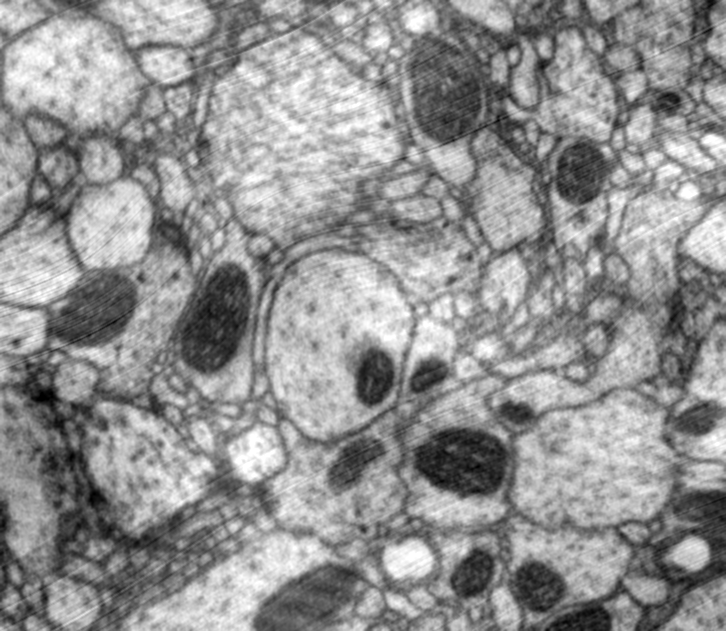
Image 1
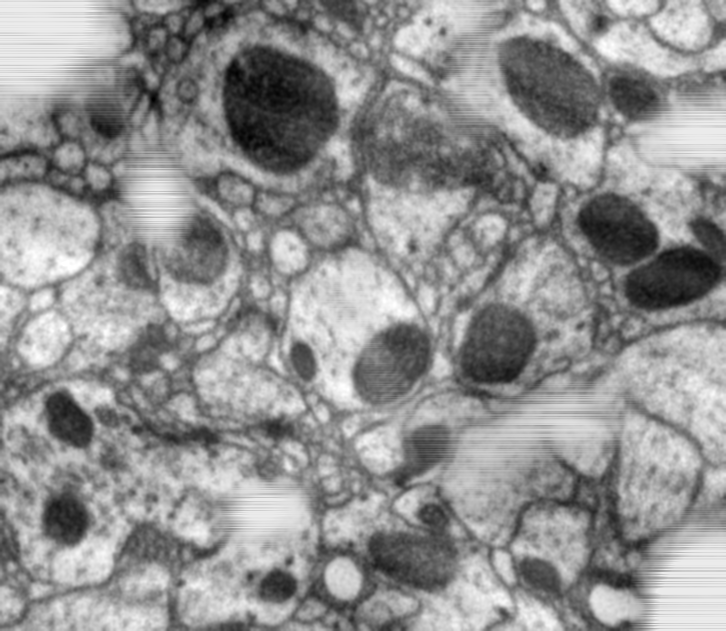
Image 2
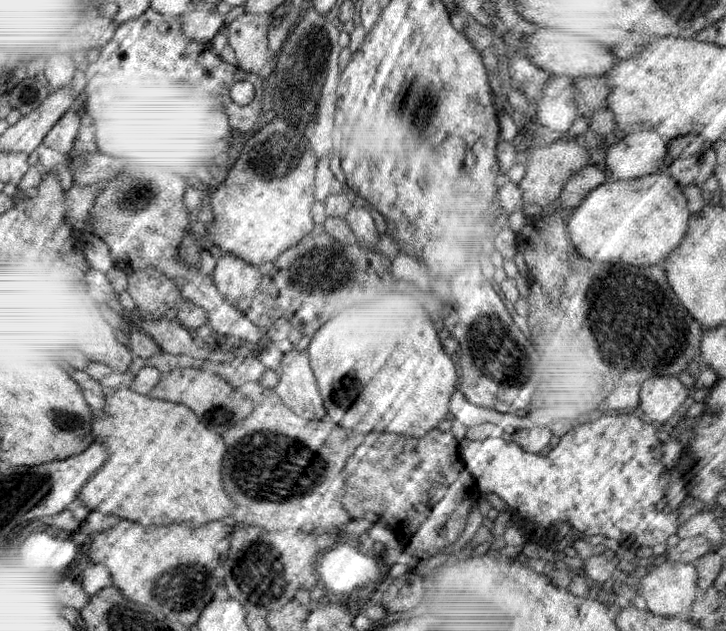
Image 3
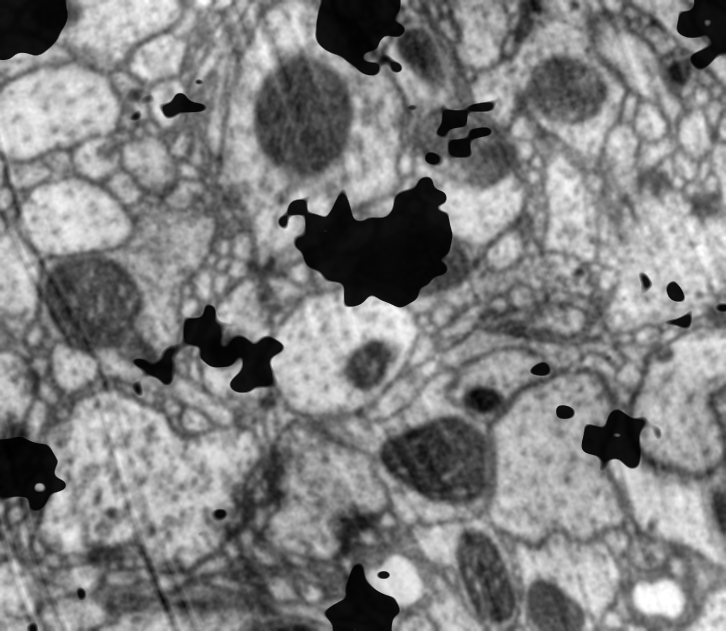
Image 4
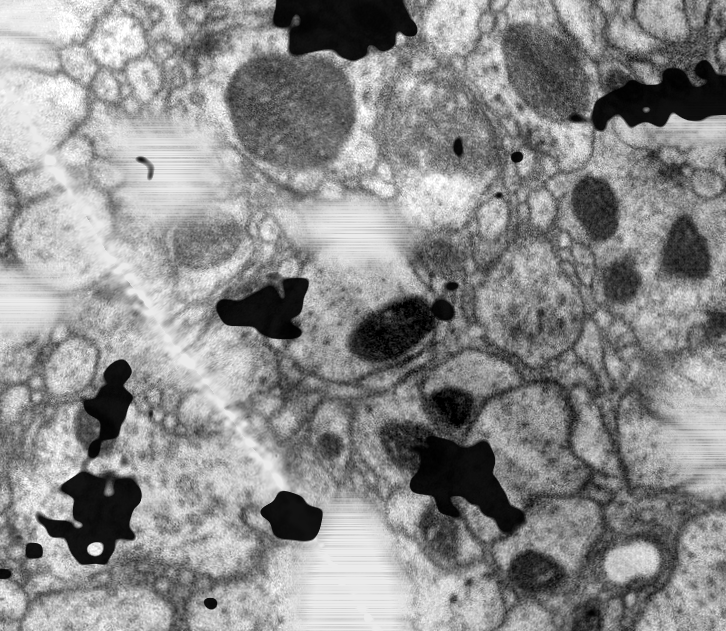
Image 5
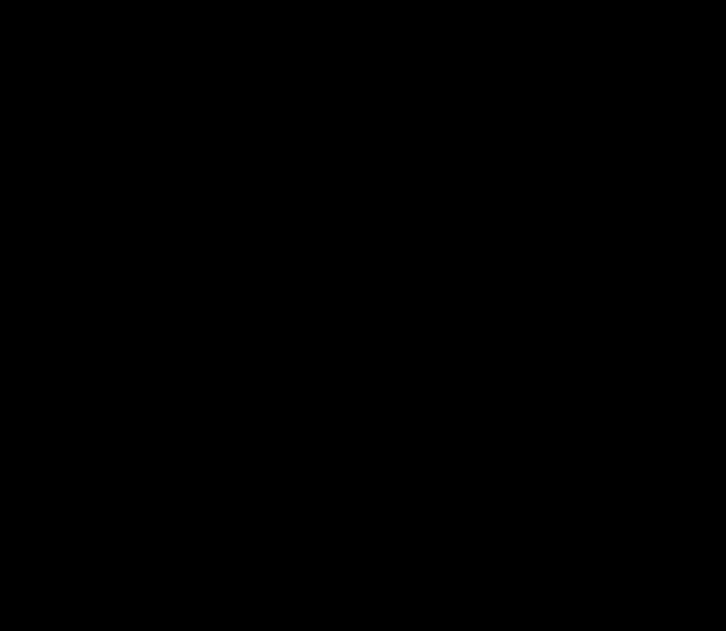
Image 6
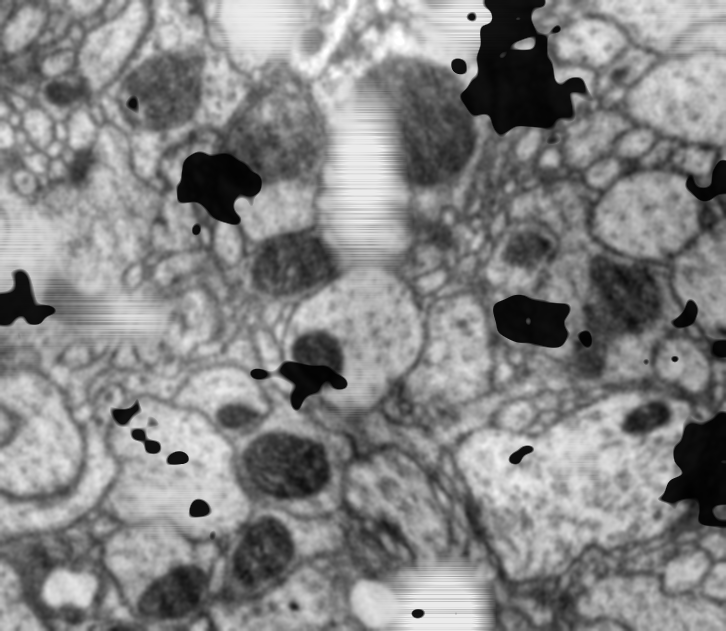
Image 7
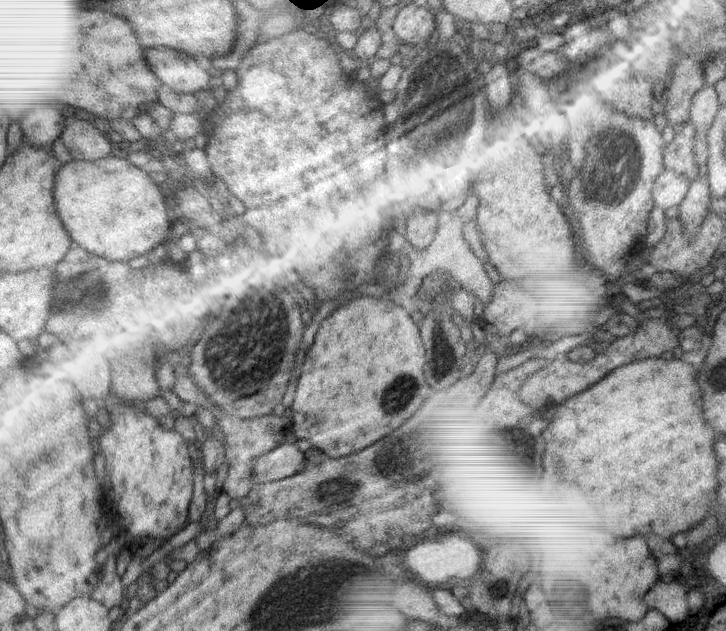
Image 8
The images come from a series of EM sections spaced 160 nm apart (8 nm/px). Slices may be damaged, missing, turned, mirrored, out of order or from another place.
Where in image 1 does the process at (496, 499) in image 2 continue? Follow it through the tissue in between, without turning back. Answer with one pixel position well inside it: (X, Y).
(593, 469)

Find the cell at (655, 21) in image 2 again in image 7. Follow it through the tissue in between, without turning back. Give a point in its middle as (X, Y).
(24, 25)

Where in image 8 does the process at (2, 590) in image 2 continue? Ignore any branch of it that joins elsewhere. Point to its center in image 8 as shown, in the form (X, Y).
(84, 625)

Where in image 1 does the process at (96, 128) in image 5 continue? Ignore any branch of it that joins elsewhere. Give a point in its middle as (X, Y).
(176, 190)

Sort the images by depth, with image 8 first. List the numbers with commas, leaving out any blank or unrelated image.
8, 1, 3, 4, 7, 5, 2

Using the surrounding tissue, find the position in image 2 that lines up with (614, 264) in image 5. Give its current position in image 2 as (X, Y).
(638, 279)

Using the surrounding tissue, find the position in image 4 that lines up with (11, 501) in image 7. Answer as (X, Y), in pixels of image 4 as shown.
(694, 497)

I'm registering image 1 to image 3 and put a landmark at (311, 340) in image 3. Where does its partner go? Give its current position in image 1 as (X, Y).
(418, 314)

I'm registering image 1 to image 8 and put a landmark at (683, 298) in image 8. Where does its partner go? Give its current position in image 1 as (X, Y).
(658, 297)

